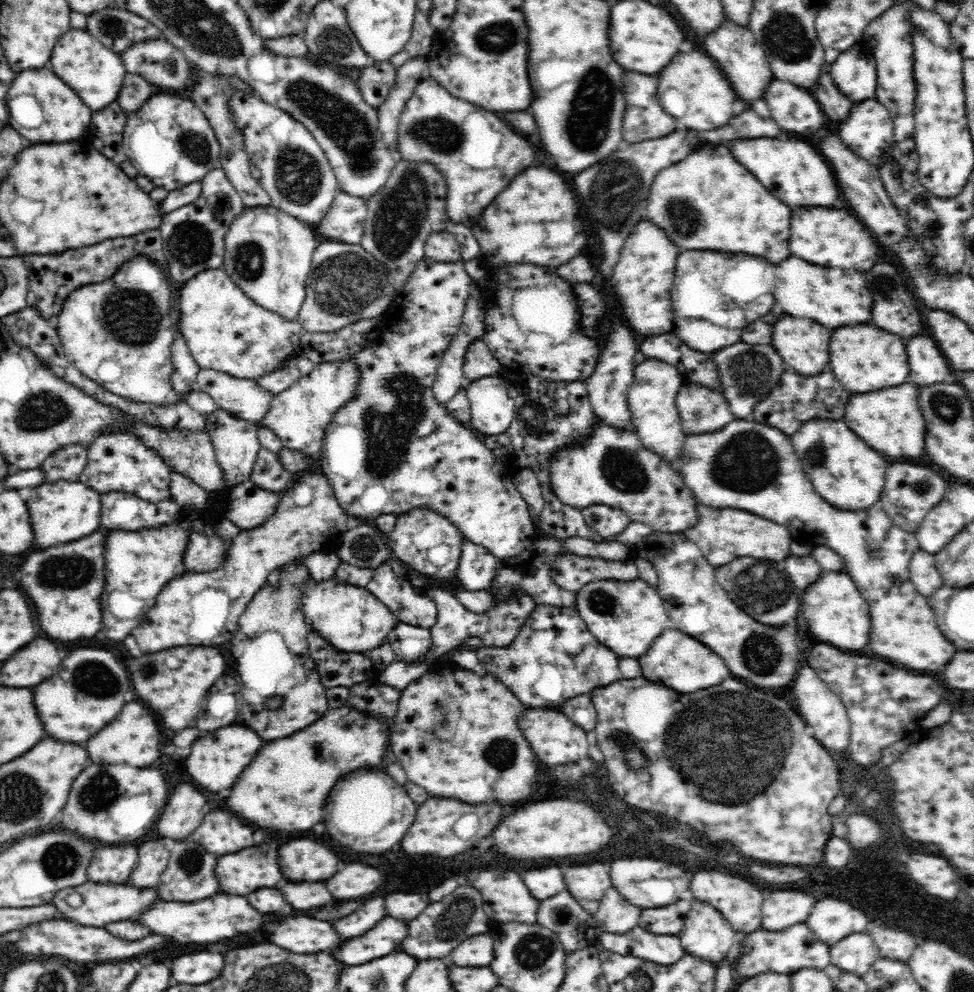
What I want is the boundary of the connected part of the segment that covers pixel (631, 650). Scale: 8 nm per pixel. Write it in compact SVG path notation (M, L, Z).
M644 579L596 580L585 584L575 595L576 610L588 627L588 632L600 645L619 657L639 659L648 652L652 642L660 637L664 629L672 627L657 587Z

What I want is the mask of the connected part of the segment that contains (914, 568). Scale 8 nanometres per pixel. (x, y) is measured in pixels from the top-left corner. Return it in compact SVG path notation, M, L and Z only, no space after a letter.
M922 550L912 555L909 575L916 590L926 598L935 595L944 586L942 575L935 565L935 555Z

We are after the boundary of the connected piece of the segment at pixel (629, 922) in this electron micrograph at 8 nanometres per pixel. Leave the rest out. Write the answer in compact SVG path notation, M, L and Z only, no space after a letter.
M610 887L601 898L595 919L604 933L624 934L638 926L640 910L628 904L614 887Z

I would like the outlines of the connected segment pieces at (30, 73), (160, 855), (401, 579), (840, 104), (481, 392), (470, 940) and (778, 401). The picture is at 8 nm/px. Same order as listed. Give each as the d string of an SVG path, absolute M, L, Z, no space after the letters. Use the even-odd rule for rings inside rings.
M47 65L16 73L7 96L8 98L16 98L20 94L34 96L42 104L44 122L48 122L48 128L20 128L20 126L16 126L16 130L24 138L28 138L30 142L70 142L70 140L80 138L86 132L86 128L90 124L92 110L88 110L88 106L84 106L84 102L76 96L76 92L72 88L68 88Z
M161 837L154 842L146 842L138 848L138 862L124 885L138 889L154 889L157 886L171 855L160 839Z
M396 556L388 558L373 570L366 589L383 602L400 623L426 629L431 629L436 624L437 608L428 594L430 589L428 578L400 559L396 560Z
M829 73L821 74L818 82L810 90L818 101L822 112L828 116L826 120L827 124L830 122L829 126L838 126L848 118L853 105L852 101L834 85ZM834 122L838 122L838 124L834 124Z
M502 375L484 377L471 382L467 392L471 404L472 428L482 436L498 436L510 430L517 414L514 399L520 394L518 382L509 381Z
M477 934L469 936L454 948L447 961L461 967L488 967L494 958L494 953L492 934Z
M786 369L781 374L776 388L770 391L753 410L752 418L756 422L776 426L777 430L792 436L809 420L838 420L843 418L844 406L846 406L848 390L836 380L832 372L821 372L819 375L803 375L794 370Z

